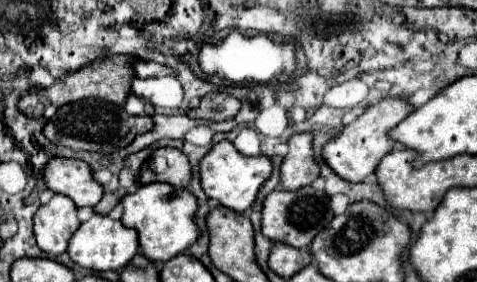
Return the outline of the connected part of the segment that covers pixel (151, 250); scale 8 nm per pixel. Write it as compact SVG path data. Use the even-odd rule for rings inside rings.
M166 182L144 184L138 186L134 194L124 196L122 204L124 204L124 214L120 218L122 224L138 232L142 254L154 262L166 262L168 258L182 254L200 236L200 228L196 224L198 200L186 188L176 188Z

